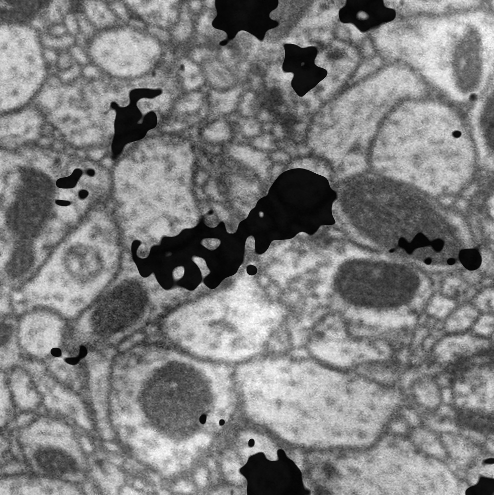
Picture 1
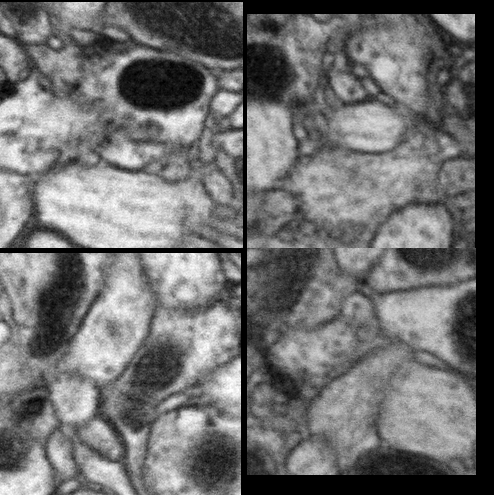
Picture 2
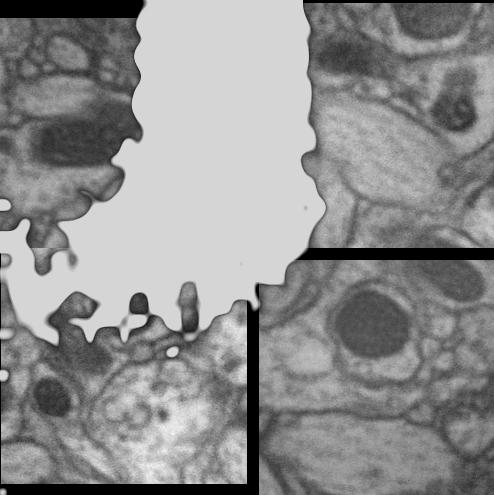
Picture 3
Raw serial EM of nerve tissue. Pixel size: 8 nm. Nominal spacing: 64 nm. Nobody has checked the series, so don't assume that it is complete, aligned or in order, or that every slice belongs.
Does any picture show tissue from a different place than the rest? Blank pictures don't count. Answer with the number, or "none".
none

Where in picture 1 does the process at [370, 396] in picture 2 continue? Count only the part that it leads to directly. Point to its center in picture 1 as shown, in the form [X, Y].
[342, 132]

